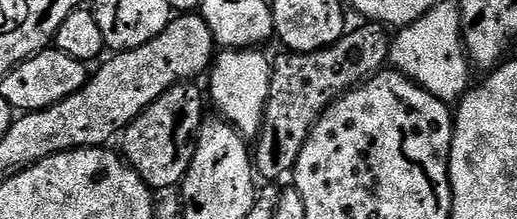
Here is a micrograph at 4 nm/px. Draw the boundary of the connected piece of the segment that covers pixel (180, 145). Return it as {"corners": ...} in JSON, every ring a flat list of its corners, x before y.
{"corners":[[183,82,159,96,121,135,124,160,137,170,153,191,180,186,196,155,196,143,205,120,205,93,194,82]]}

